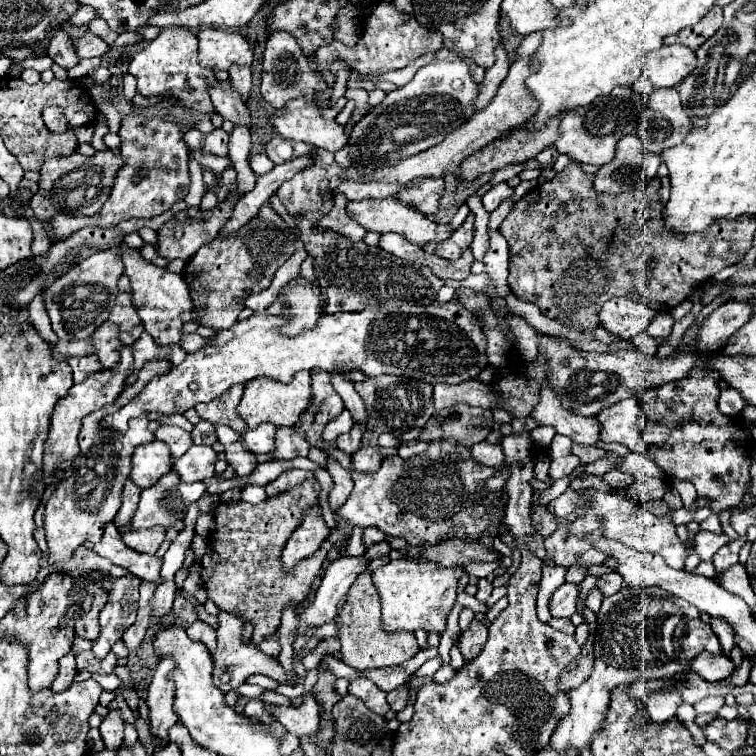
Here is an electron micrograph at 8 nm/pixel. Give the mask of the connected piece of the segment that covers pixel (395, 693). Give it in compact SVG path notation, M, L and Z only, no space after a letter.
M407 683L395 687L393 691L387 693L387 701L389 701L389 705L391 705L393 711L403 711L405 709L405 705L407 705L407 693L409 693Z

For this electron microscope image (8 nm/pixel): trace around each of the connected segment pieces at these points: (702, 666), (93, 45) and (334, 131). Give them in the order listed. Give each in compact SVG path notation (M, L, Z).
M701 653L691 661L691 669L707 681L725 681L733 675L735 663L725 653Z
M85 33L79 41L77 41L77 55L83 59L83 57L101 57L109 51L109 45L93 35L93 33Z
M301 97L291 99L279 115L271 117L271 121L281 137L303 141L331 153L345 147L345 141L349 139L345 125L339 125L335 119L323 119L317 105Z

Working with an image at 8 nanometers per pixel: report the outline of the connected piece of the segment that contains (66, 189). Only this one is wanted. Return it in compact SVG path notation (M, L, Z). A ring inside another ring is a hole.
M105 149L105 151L97 151L91 157L85 157L81 153L73 153L65 159L49 159L47 163L43 163L41 167L41 181L39 181L39 193L33 195L33 199L29 201L29 205L35 211L35 217L39 221L49 221L59 213L65 215L95 215L103 203L109 199L109 191L113 189L115 177L121 169L121 155L117 155L117 151ZM79 185L87 185L87 193L85 197L79 197L77 187Z

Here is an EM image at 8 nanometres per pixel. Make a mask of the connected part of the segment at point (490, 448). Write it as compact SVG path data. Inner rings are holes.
M481 441L471 447L471 453L473 453L475 461L479 461L487 467L501 467L501 463L505 463L505 455L503 455L499 443L491 445L487 441Z

